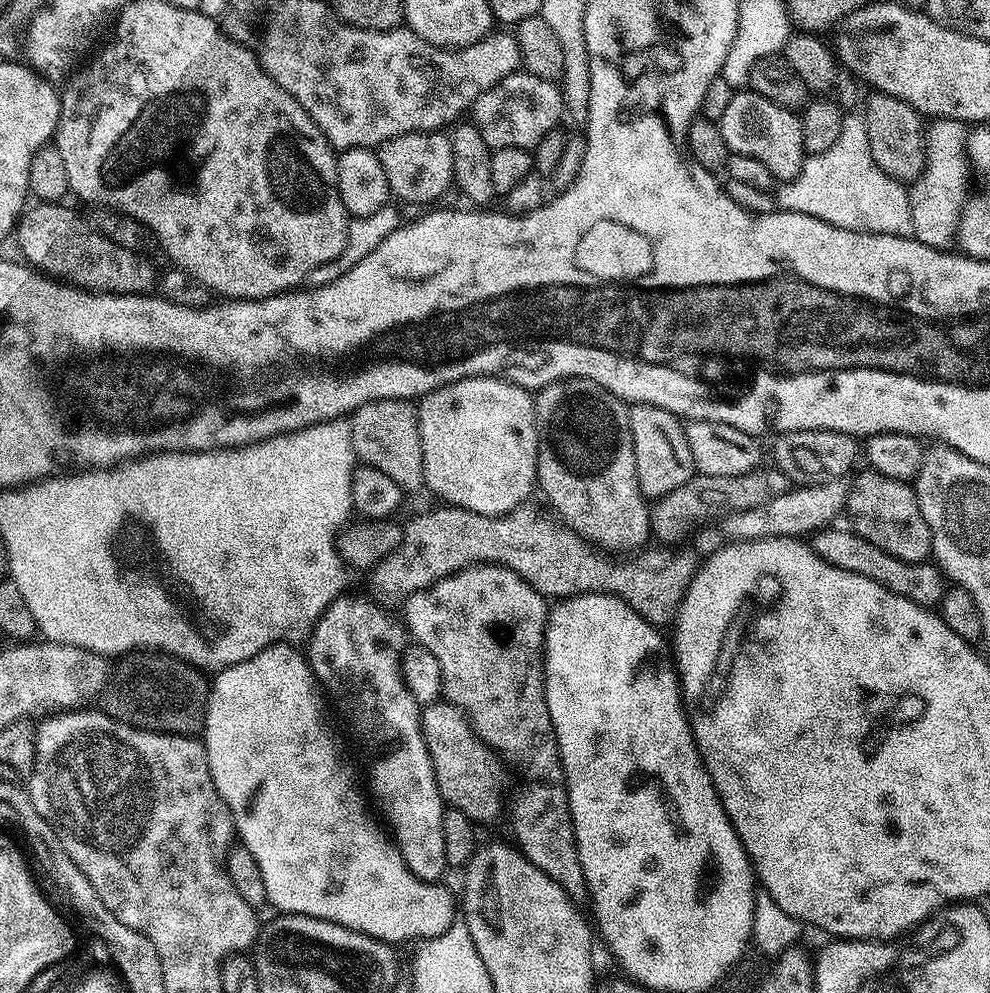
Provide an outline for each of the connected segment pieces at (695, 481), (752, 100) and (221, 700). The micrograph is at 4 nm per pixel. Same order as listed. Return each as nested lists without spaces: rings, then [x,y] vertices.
[[[761,466],[746,474],[734,474],[733,476],[702,476],[694,474],[678,490],[670,490],[670,494],[659,497],[651,505],[652,536],[661,545],[676,546],[680,540],[695,524],[703,520],[715,521],[723,518],[729,512],[741,512],[742,510],[754,510],[770,498],[778,498],[778,494],[786,494],[790,487],[790,481],[782,470],[775,466]]]
[[[736,90],[718,123],[729,153],[762,162],[777,181],[792,180],[802,170],[806,159],[802,146],[802,122],[793,109],[778,106],[757,92]]]
[[[292,642],[271,644],[258,650],[254,658],[246,658],[246,662],[238,662],[229,668],[219,669],[211,677],[208,704],[204,708],[202,743],[210,766],[210,778],[214,778],[214,786],[218,794],[222,794],[222,802],[226,802],[232,821],[236,823],[236,836],[239,843],[244,844],[246,850],[250,850],[250,854],[254,854],[254,862],[258,864],[258,870],[262,872],[262,882],[266,884],[268,904],[276,907],[277,913],[293,912],[303,916],[313,916],[331,924],[346,926],[350,930],[361,932],[375,940],[384,940],[393,946],[400,946],[403,940],[423,942],[433,940],[438,934],[446,934],[446,930],[458,920],[457,897],[456,900],[452,897],[451,890],[444,885],[444,882],[422,880],[406,866],[402,854],[396,849],[396,841],[385,831],[381,821],[374,815],[365,789],[361,785],[361,789],[356,785],[356,776],[352,773],[351,766],[344,761],[343,754],[340,753],[336,732],[332,729],[331,722],[328,721],[327,710],[324,709],[326,693],[316,681],[316,675],[312,673],[312,668],[308,665],[307,655],[301,649],[299,652],[296,647],[297,645]]]

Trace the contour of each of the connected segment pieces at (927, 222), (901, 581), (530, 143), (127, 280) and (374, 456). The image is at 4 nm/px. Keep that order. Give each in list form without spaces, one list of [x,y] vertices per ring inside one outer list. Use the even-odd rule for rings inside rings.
[[[940,119],[927,129],[927,160],[922,174],[908,188],[913,239],[931,248],[947,247],[955,237],[960,214],[969,199],[971,164],[967,158],[967,127],[959,120]]]
[[[829,526],[820,529],[811,537],[812,549],[830,566],[838,566],[840,570],[850,570],[850,574],[862,574],[862,578],[874,578],[882,586],[894,590],[894,594],[902,594],[902,598],[910,598],[910,602],[921,604],[924,608],[935,609],[944,598],[946,580],[935,563],[907,564],[902,558],[894,558],[894,554],[886,554],[886,550],[878,550],[874,542],[866,542],[857,532],[847,527]]]
[[[521,70],[502,78],[498,86],[490,86],[474,101],[470,122],[493,150],[506,146],[531,150],[561,123],[563,114],[561,89],[553,81],[534,78],[534,74]]]
[[[64,202],[33,203],[16,223],[14,241],[20,247],[19,255],[31,267],[90,292],[142,296],[157,287],[158,272],[152,269],[147,255],[110,242],[110,238],[97,232],[89,221],[87,224],[74,209],[66,205]]]
[[[375,400],[363,404],[350,416],[357,461],[382,470],[382,474],[389,476],[405,494],[424,488],[422,438],[416,410],[417,405],[406,400]]]

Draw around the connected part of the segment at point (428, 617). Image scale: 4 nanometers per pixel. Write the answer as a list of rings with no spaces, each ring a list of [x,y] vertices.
[[[471,564],[468,568],[464,568],[460,572],[455,572],[452,576],[447,576],[438,582],[434,582],[426,590],[418,590],[414,594],[410,594],[410,598],[406,598],[402,605],[402,619],[405,629],[410,633],[411,639],[413,636],[416,639],[413,641],[419,647],[430,650],[430,654],[434,654],[434,658],[438,658],[438,666],[442,666],[443,699],[447,703],[462,709],[468,715],[472,729],[497,754],[503,757],[511,767],[513,764],[520,771],[520,789],[517,790],[516,797],[513,800],[511,797],[510,800],[510,812],[512,808],[512,832],[516,835],[517,841],[515,840],[515,843],[518,845],[520,851],[524,853],[526,859],[534,862],[534,866],[538,866],[538,870],[542,870],[542,874],[554,878],[554,882],[558,882],[558,886],[562,886],[562,890],[566,890],[566,894],[573,902],[581,902],[580,900],[587,901],[589,899],[588,887],[586,886],[586,878],[582,874],[582,862],[578,858],[576,835],[574,834],[572,815],[570,814],[570,806],[568,805],[568,787],[564,781],[564,771],[562,770],[562,762],[560,761],[558,742],[554,734],[554,726],[550,722],[550,710],[546,706],[546,694],[544,693],[544,627],[548,625],[549,611],[550,604],[545,596],[538,594],[538,590],[534,590],[534,586],[527,584],[514,570],[503,568],[501,564]]]

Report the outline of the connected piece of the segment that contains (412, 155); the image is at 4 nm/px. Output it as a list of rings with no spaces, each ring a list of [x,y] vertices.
[[[443,131],[407,132],[382,142],[375,151],[382,162],[382,170],[386,170],[389,193],[397,201],[405,200],[408,204],[432,206],[437,203],[435,200],[447,188],[453,187],[454,154],[452,153],[452,142]]]

